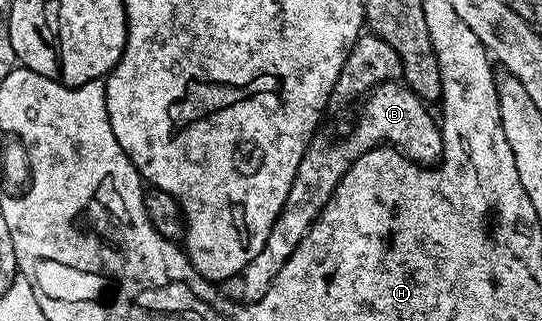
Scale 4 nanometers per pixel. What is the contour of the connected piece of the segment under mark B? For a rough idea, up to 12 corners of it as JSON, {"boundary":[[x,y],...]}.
{"boundary":[[386,82],[336,142],[312,138],[265,248],[245,264],[261,300],[341,176],[386,144],[431,168],[443,132],[428,103]]}

